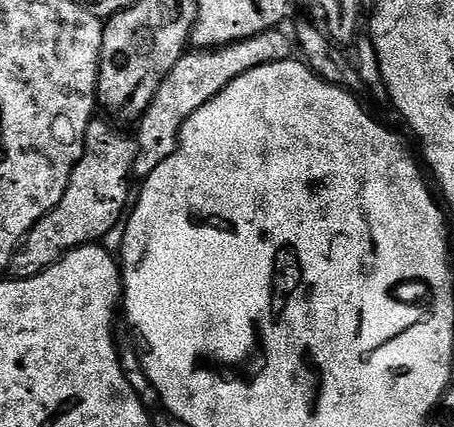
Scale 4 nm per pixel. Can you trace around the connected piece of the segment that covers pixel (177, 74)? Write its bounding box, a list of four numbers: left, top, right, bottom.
[135,28,292,178]

